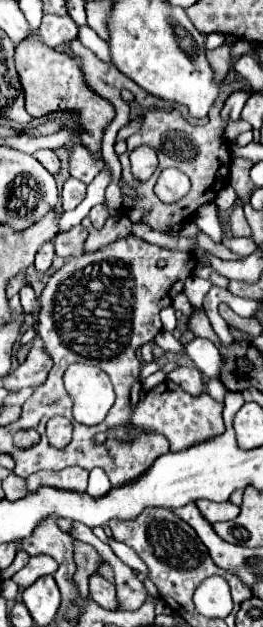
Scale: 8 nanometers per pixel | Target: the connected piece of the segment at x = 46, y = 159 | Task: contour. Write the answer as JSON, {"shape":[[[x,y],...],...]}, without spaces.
{"shape":[[[45,149],[45,151],[35,151],[33,157],[35,157],[49,173],[53,173],[53,175],[59,173],[61,163],[59,163],[59,159],[57,159],[57,155],[55,155],[53,151],[49,151],[49,149]]]}

